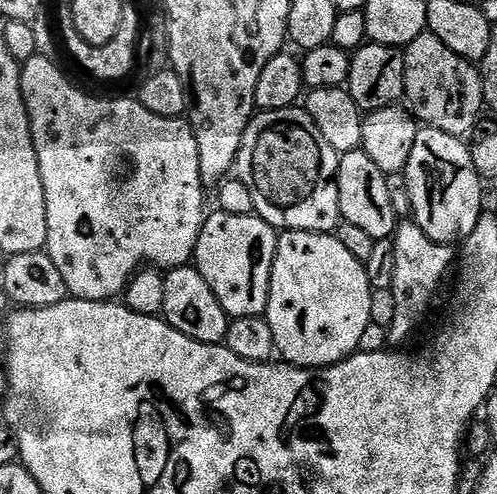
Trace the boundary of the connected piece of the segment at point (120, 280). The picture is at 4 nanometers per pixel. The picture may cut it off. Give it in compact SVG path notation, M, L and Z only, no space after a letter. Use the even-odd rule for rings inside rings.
M39 56L28 60L27 62L21 63L22 67L22 95L24 96L24 104L26 105L26 111L28 112L28 120L30 121L30 131L34 137L34 143L36 144L36 156L37 162L40 164L40 178L44 185L45 194L45 219L48 220L48 240L46 241L45 253L48 254L49 258L55 264L56 268L60 271L60 276L63 277L66 284L66 290L69 295L72 295L75 299L84 302L108 302L117 298L114 298L125 291L127 284L134 278L134 275L139 270L143 269L147 264L151 267L157 268L162 272L169 272L177 268L178 266L185 266L194 257L194 249L196 244L200 240L200 232L202 231L202 225L205 224L208 217L208 209L206 210L206 194L207 191L204 189L202 184L202 177L200 176L200 152L196 148L196 136L192 132L189 121L185 117L180 118L165 118L164 116L156 116L156 112L148 112L148 108L144 108L141 102L135 100L133 97L130 98L114 98L109 102L106 98L93 98L90 94L85 94L82 90L77 90L52 63L49 62L45 56Z

